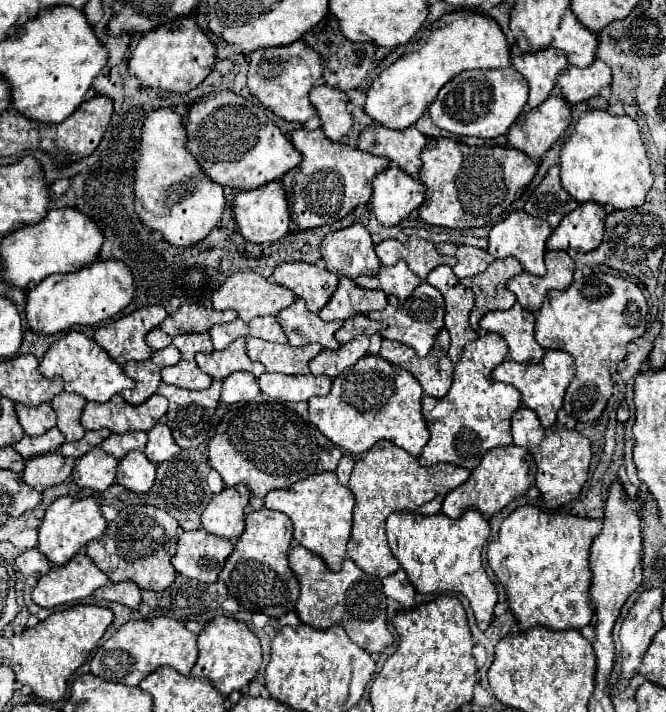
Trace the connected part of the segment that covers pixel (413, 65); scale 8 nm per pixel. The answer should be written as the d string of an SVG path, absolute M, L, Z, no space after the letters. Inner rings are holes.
M449 12L433 24L429 38L425 40L425 44L421 44L419 50L403 54L395 64L391 64L375 78L375 82L367 90L365 112L387 128L405 130L407 126L415 124L423 112L427 112L441 86L463 70L489 70L509 66L511 46L497 20L479 12Z

